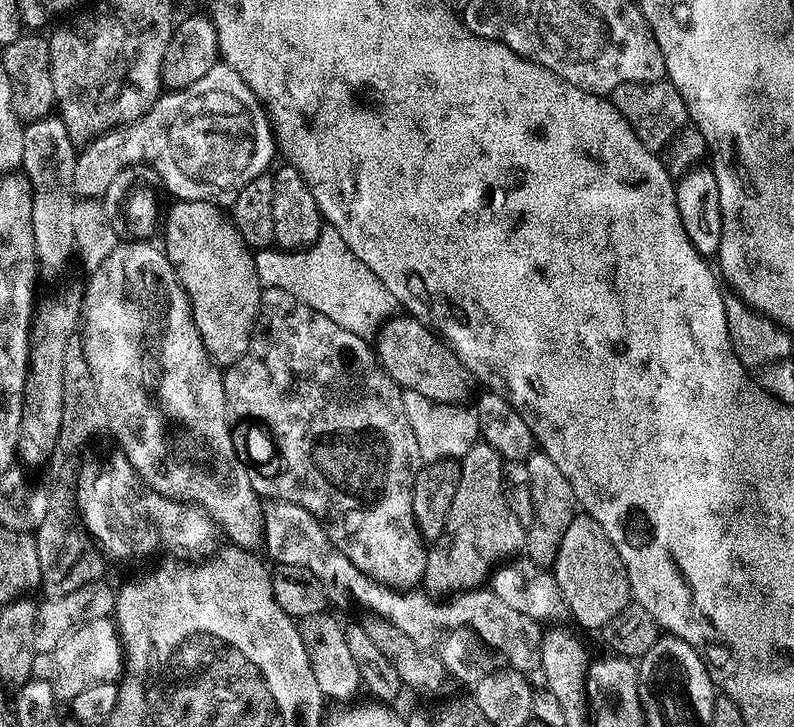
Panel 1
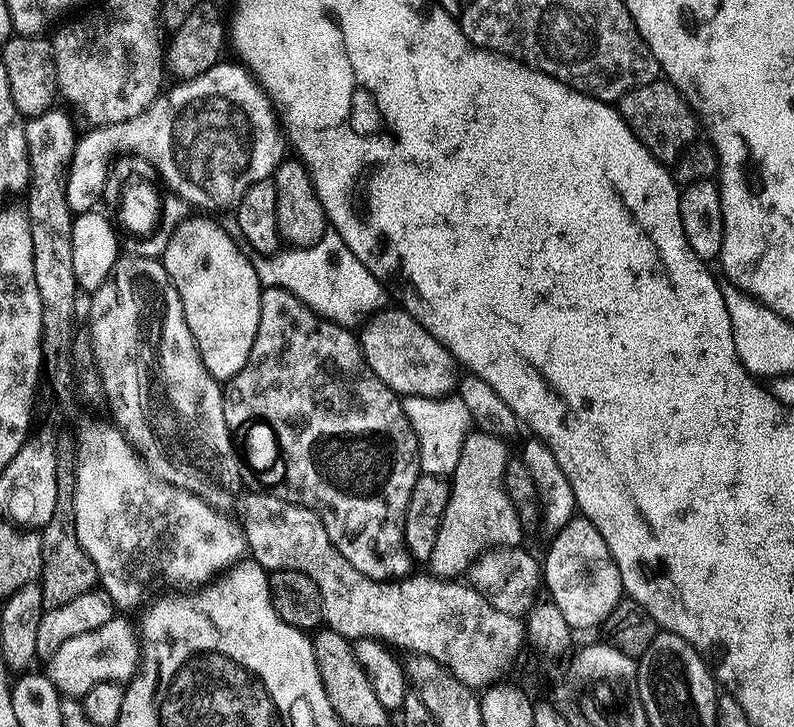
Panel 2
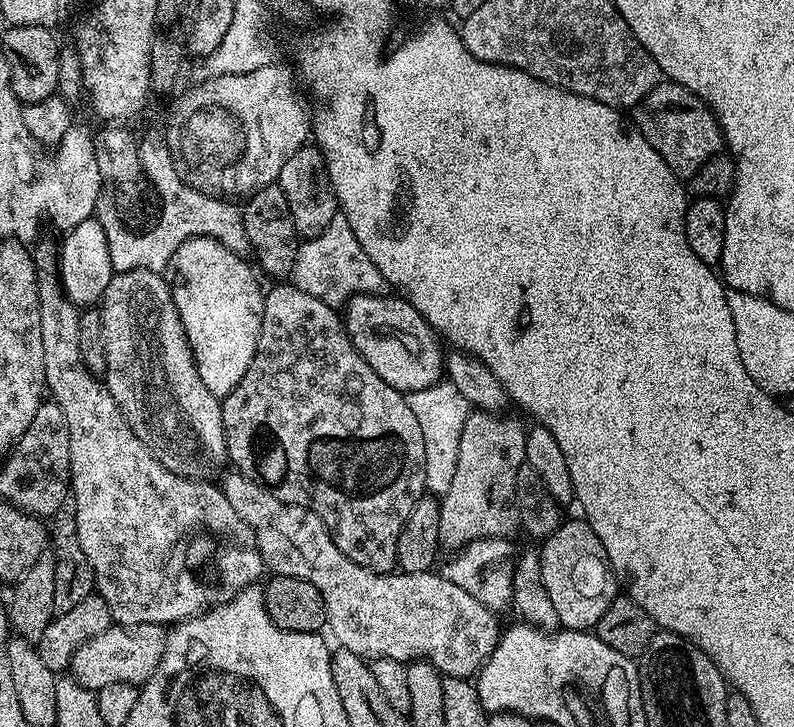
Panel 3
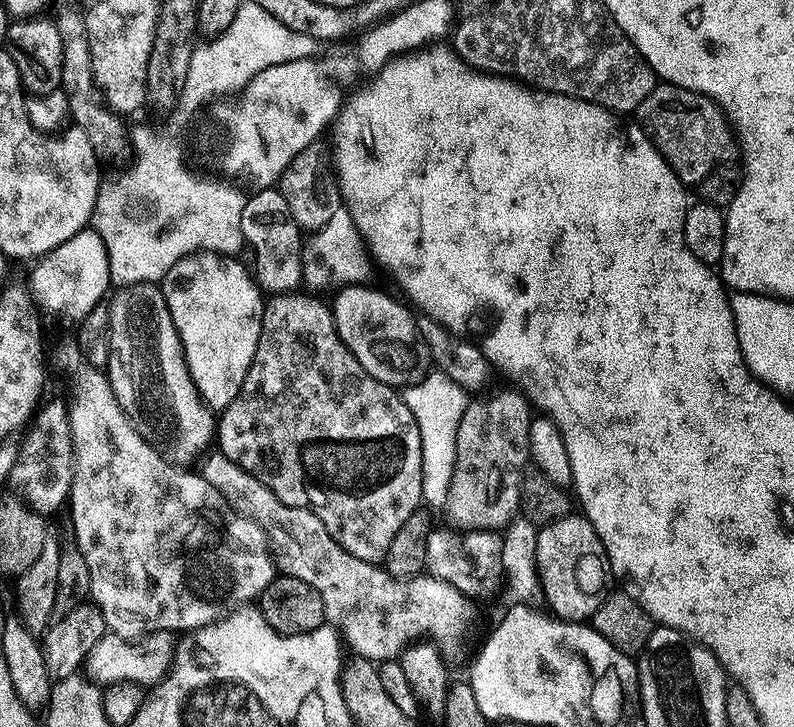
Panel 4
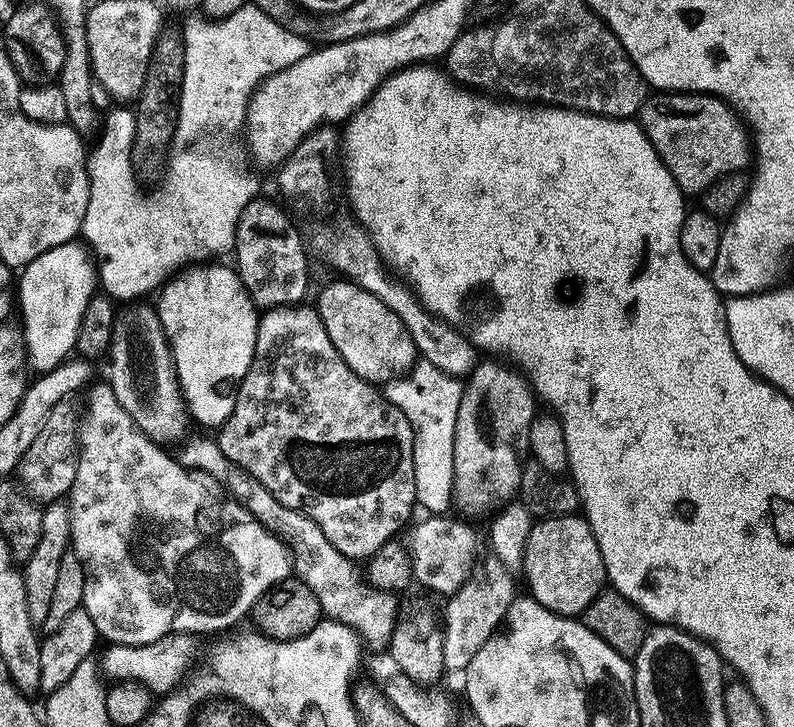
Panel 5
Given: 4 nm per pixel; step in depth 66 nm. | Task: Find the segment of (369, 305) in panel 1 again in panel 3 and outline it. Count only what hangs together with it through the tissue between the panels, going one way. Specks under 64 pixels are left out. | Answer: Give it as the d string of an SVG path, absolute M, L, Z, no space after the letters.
M326 236L324 246L320 242L313 242L311 238L305 239L297 247L290 280L298 286L298 290L306 290L306 294L314 294L314 298L333 306L343 305L354 296L379 293L382 287L380 271L374 262L370 262L356 238L352 242L336 242L336 238Z

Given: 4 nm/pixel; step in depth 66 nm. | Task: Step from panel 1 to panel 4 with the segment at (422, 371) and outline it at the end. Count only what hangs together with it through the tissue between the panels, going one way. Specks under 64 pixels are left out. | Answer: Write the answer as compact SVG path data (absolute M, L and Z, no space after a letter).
M345 286L330 300L332 322L340 341L371 377L393 386L402 380L402 372L416 360L418 333L414 316L398 301L368 286Z

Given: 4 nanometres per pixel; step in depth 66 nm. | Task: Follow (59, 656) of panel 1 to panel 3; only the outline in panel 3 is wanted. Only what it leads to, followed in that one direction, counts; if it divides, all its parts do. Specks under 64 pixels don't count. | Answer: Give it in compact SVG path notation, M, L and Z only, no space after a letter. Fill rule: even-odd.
M123 626L107 628L74 654L70 665L71 679L77 680L83 688L93 690L105 688L114 682L144 685L156 672L164 653L164 636L156 632L159 631L144 630L136 635ZM136 636L140 636L140 640Z

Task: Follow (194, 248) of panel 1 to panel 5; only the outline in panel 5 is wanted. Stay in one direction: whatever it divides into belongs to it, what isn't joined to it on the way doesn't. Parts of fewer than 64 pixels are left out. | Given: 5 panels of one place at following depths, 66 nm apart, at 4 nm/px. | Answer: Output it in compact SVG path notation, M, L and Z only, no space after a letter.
M212 264L209 268L184 272L174 280L169 279L159 294L160 301L154 305L154 311L160 318L160 325L164 327L165 336L168 337L173 369L181 391L181 399L185 404L185 411L200 425L212 430L219 429L226 418L233 413L240 381L249 372L254 359L254 346L260 325L256 304L248 296L239 272L235 267L228 265L227 268L224 264Z

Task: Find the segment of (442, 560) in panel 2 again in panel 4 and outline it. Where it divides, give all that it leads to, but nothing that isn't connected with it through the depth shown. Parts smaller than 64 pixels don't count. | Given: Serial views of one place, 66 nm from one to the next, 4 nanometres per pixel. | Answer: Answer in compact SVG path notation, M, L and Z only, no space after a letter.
M515 387L512 388L500 388L489 396L469 399L462 422L458 422L454 478L450 478L450 494L444 503L457 529L500 530L517 515L520 483L530 464L528 439L534 409Z

